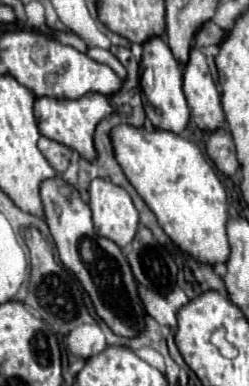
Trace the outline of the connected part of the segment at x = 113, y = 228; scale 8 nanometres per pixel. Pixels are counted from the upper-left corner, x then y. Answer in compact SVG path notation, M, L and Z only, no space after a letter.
M95 178L91 182L89 194L89 206L97 234L101 232L103 238L113 240L119 248L131 244L139 226L139 214L129 194L103 178Z

